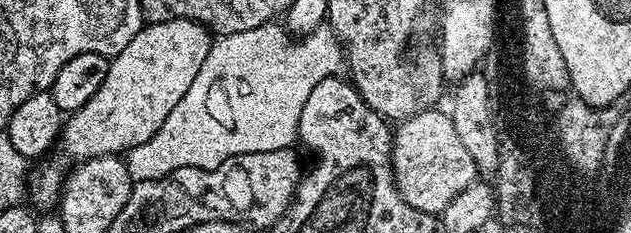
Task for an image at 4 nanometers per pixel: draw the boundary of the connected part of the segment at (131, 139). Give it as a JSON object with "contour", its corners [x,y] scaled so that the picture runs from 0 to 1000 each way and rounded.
{"contour":[[[273,82],[257,99],[239,99],[225,112],[214,159],[187,236],[173,253],[170,330],[163,330],[163,365],[157,365],[157,399],[138,433],[125,472],[114,481],[101,515],[94,584],[94,631],[98,631],[116,691],[149,682],[158,665],[190,670],[201,657],[214,622],[227,622],[252,571],[258,519],[290,433],[290,399],[303,382],[303,348],[309,348],[309,313],[322,296],[322,262],[328,262],[328,227],[341,180],[330,116],[319,99],[304,99],[300,82]]]}

